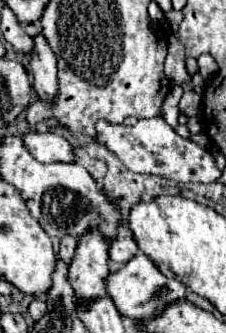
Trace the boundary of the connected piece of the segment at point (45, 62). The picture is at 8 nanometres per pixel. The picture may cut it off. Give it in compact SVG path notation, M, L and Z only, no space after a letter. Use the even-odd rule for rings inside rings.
M42 34L34 36L34 50L32 50L32 74L34 74L34 90L38 98L52 100L58 94L58 76L56 76L56 54L48 46Z

